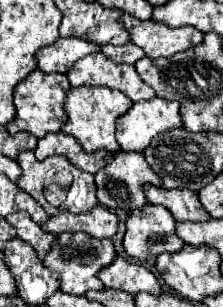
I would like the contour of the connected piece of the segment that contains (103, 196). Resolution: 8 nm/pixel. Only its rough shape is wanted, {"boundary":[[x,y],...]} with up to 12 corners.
{"boundary":[[114,153],[96,173],[98,201],[140,209],[162,187],[142,153]]}

